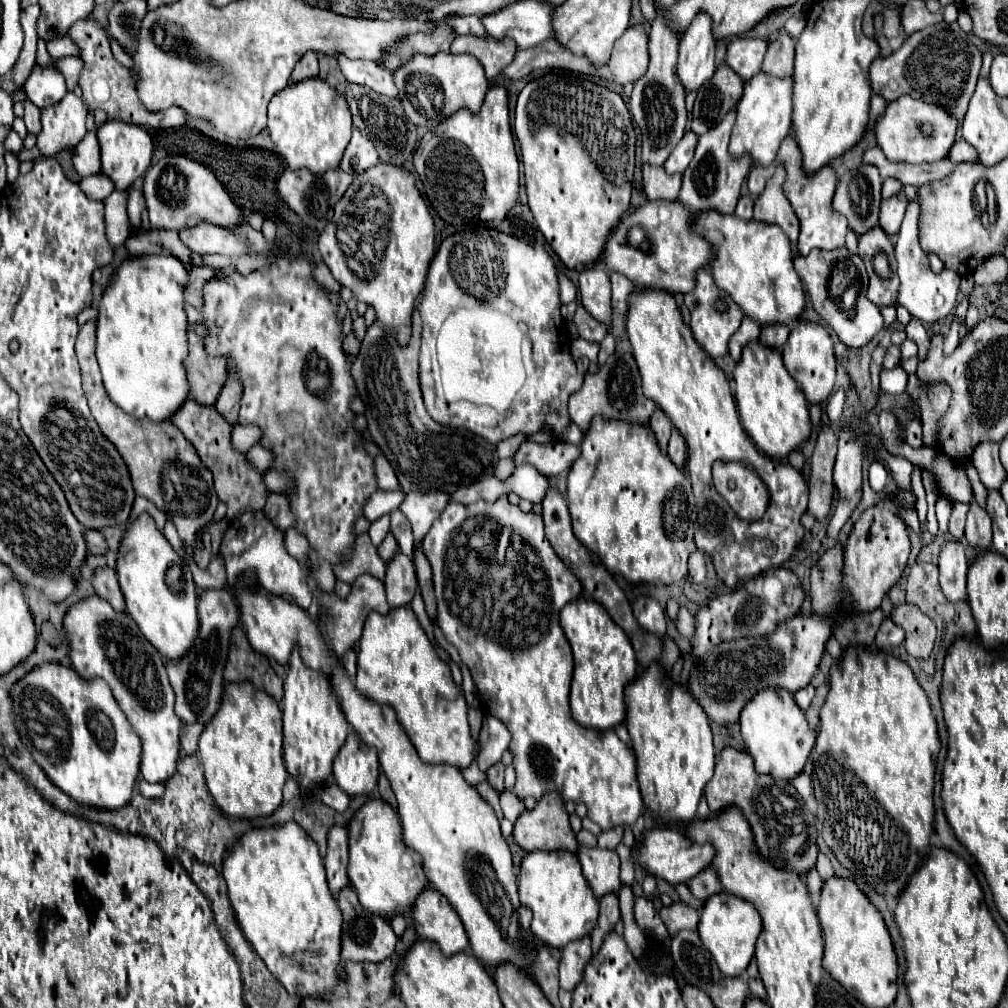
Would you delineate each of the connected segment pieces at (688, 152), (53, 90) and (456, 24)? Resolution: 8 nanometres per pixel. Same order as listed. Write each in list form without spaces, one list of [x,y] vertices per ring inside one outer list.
[[[686,133],[682,137],[682,141],[676,145],[676,149],[670,153],[670,157],[666,159],[664,163],[664,169],[668,173],[684,173],[688,163],[692,161],[694,157],[694,149],[696,149],[696,143],[698,143],[698,137],[694,133]]]
[[[52,67],[32,69],[24,85],[24,91],[30,97],[30,101],[38,109],[42,109],[42,107],[58,103],[66,95],[66,83],[64,83],[64,77]]]
[[[450,15],[450,17],[446,17],[444,19],[450,27],[452,27],[452,31],[454,31],[454,35],[486,35],[486,31],[484,31],[484,25],[480,23],[480,17],[476,17],[476,15]]]

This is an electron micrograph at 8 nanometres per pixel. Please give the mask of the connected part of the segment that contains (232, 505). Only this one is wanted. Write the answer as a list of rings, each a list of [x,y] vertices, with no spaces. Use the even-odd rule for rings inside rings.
[[[186,399],[184,405],[172,415],[170,419],[182,433],[184,437],[196,447],[202,463],[212,471],[214,475],[214,485],[218,499],[228,505],[228,519],[242,517],[244,513],[260,511],[266,503],[266,489],[262,483],[262,475],[246,461],[244,455],[238,455],[232,445],[230,445],[230,431],[232,427],[222,419],[214,407],[204,407],[198,405],[192,399]]]

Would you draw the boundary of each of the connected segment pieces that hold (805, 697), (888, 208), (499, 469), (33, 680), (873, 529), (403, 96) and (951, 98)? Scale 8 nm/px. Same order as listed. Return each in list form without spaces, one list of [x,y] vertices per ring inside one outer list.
[[[808,685],[808,687],[804,687],[804,689],[800,689],[800,691],[796,691],[794,693],[794,701],[798,703],[798,707],[802,709],[802,711],[806,711],[806,707],[810,707],[810,701],[812,701],[812,697],[814,697],[814,687],[812,685]]]
[[[902,191],[898,195],[882,201],[882,205],[880,205],[880,227],[888,235],[894,235],[900,231],[906,207],[908,207],[908,199]]]
[[[512,458],[502,459],[494,470],[494,475],[499,480],[505,480],[514,470],[514,460]]]
[[[44,663],[26,673],[24,679],[16,681],[16,685],[12,687],[12,703],[14,723],[18,735],[22,735],[22,743],[58,789],[62,789],[74,801],[98,809],[120,809],[130,801],[132,787],[136,785],[136,777],[140,775],[138,765],[142,743],[116,705],[112,691],[104,679],[94,677],[90,681],[80,677],[70,665]]]
[[[912,489],[900,491],[882,499],[876,505],[876,511],[866,509],[862,517],[856,521],[846,549],[844,549],[844,583],[850,591],[850,599],[846,601],[846,609],[854,607],[854,611],[874,611],[880,607],[882,597],[890,591],[890,587],[902,577],[908,557],[910,557],[910,533],[908,523],[900,519],[896,513],[900,509],[916,511],[918,497]]]
[[[420,53],[414,55],[406,65],[394,71],[394,83],[406,115],[416,125],[440,123],[462,107],[478,111],[488,91],[488,79],[484,77],[482,65],[470,55],[452,53],[436,53],[430,57]]]
[[[944,21],[908,35],[892,55],[876,59],[872,63],[870,67],[872,91],[880,93],[886,101],[894,101],[900,95],[912,95],[914,99],[938,105],[956,119],[960,129],[982,67],[980,49],[972,43],[970,37],[960,35],[962,29],[958,23]]]

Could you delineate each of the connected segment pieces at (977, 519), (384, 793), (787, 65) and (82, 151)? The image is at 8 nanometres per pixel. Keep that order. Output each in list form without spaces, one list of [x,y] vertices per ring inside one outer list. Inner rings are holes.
[[[974,493],[970,499],[970,511],[966,519],[966,539],[970,545],[980,549],[992,547],[992,521],[986,515],[986,511],[978,505]]]
[[[380,773],[378,791],[380,791],[380,797],[382,797],[386,803],[390,803],[392,807],[396,807],[396,797],[394,797],[394,793],[392,793],[392,787],[390,787],[390,783],[388,783],[388,779],[386,779],[386,775],[384,775],[384,773]]]
[[[780,35],[768,47],[762,71],[776,77],[790,77],[794,71],[794,55],[796,55],[796,41],[790,35]]]
[[[90,131],[84,135],[84,139],[74,149],[74,169],[78,175],[92,175],[100,171],[100,159],[98,159],[98,139],[96,133]]]

